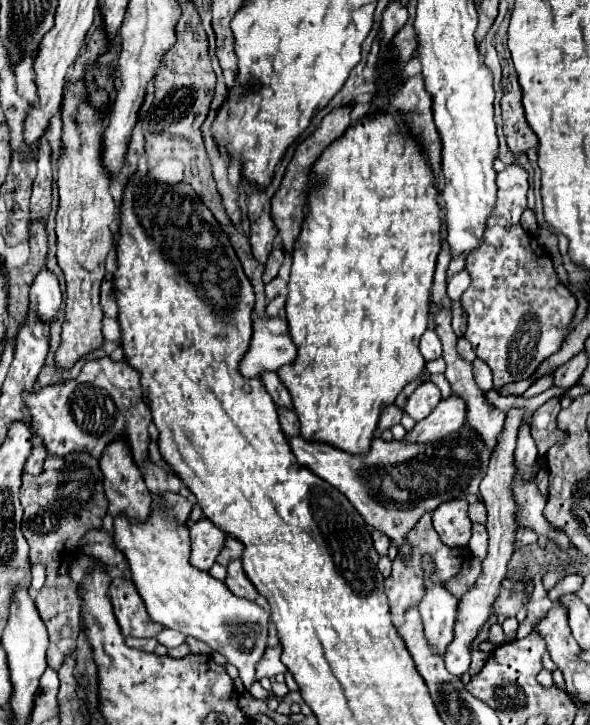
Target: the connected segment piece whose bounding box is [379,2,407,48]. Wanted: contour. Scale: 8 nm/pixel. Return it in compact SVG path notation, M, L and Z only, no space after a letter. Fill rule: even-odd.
M391 2L389 8L383 12L383 22L381 22L381 48L387 48L387 42L395 36L395 32L399 32L399 28L403 28L403 24L407 22L407 8L401 6L399 2Z

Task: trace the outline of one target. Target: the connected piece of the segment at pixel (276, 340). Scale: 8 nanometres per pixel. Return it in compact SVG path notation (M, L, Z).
M265 318L253 322L253 338L249 352L241 360L245 378L261 378L263 372L277 372L285 364L293 364L297 346L289 336L289 326L283 318Z

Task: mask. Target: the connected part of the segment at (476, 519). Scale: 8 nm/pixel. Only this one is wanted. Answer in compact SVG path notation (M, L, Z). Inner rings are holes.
M471 504L469 518L473 524L485 524L487 522L487 510L483 504Z

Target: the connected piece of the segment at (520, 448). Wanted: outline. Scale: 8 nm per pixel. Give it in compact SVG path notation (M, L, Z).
M523 422L519 428L519 436L517 436L517 448L515 448L515 460L519 464L519 468L523 472L533 472L529 468L533 468L535 460L537 460L537 448L535 448L535 440L529 434L529 424Z

